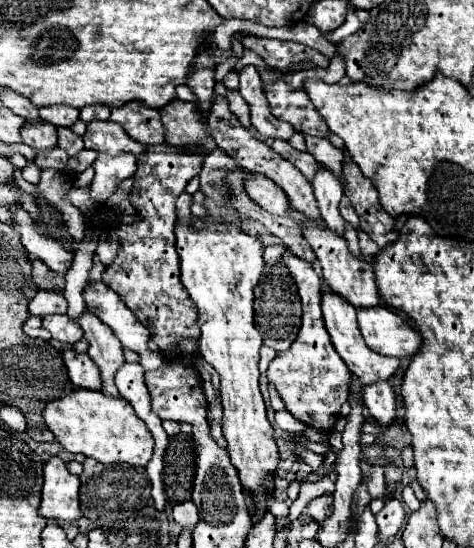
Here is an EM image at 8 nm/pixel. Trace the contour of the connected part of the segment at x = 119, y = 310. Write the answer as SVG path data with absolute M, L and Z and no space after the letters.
M88 281L86 287L84 287L84 301L86 301L86 309L90 309L102 323L106 323L106 325L112 329L112 333L120 339L120 343L122 343L124 347L128 347L128 349L132 349L134 353L138 353L138 357L140 357L138 363L140 363L146 371L150 371L150 369L160 369L162 365L166 365L166 361L164 361L164 357L162 357L160 353L148 349L148 341L150 341L148 329L138 323L138 319L126 309L126 305L122 305L122 299L120 299L110 287L106 287L102 281Z

